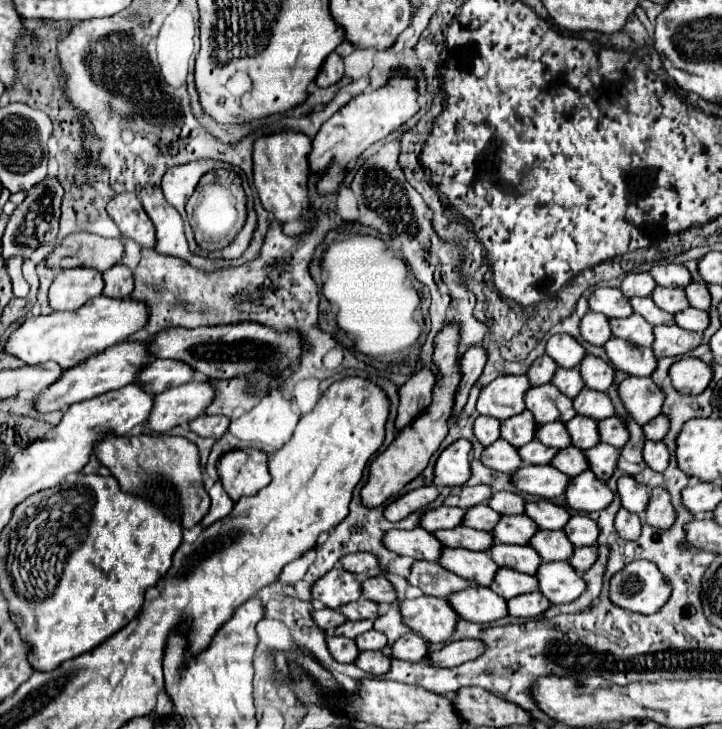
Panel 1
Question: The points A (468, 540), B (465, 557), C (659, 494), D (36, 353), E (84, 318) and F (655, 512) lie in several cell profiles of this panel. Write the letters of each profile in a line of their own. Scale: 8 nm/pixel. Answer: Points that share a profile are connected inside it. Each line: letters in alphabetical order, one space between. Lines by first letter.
A
B
C F
D E

